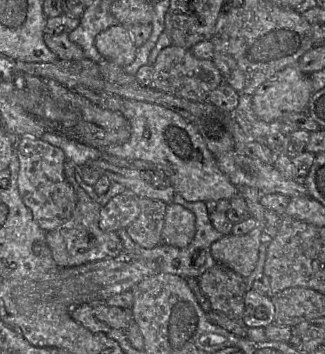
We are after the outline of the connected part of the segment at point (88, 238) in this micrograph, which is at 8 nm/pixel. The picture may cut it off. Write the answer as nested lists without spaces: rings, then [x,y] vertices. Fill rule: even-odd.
[[[66,159],[64,174],[76,195],[76,206],[71,217],[56,229],[46,232],[46,243],[50,248],[55,263],[61,268],[80,266],[86,263],[113,259],[123,254],[123,243],[117,232],[103,231],[99,226],[102,206],[92,200],[79,186],[75,174],[78,168]]]

